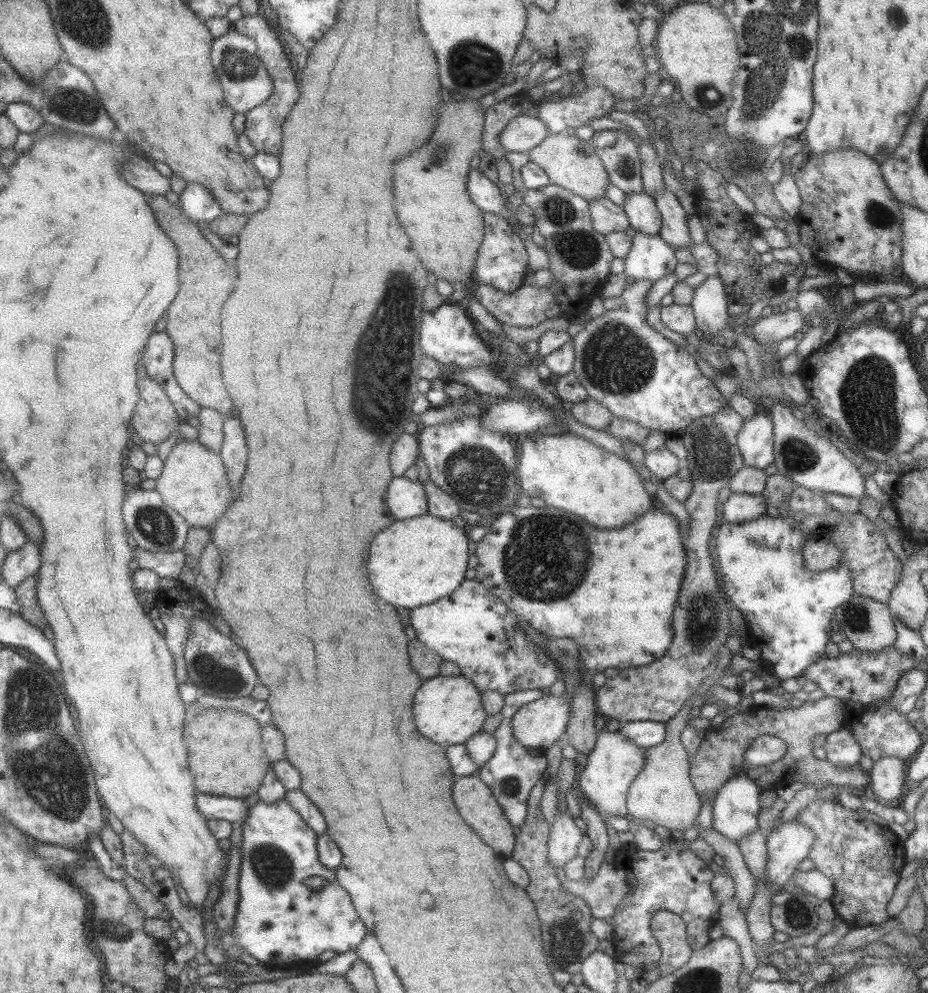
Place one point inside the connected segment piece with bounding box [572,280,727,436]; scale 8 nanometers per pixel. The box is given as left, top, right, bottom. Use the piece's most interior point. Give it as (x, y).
(634, 371)

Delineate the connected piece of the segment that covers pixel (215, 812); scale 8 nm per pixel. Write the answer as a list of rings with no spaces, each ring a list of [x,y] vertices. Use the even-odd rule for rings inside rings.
[[[204,793],[195,794],[196,808],[203,814],[206,820],[227,820],[231,823],[243,824],[250,806],[244,802],[244,798],[230,798]]]

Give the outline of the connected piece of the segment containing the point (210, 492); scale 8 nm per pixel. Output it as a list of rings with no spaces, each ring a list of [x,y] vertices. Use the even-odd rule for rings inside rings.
[[[198,439],[173,445],[163,462],[161,475],[156,479],[155,489],[191,527],[207,528],[210,523],[218,522],[230,502],[234,502],[230,498],[234,492],[229,488],[227,468],[220,451],[208,450]]]

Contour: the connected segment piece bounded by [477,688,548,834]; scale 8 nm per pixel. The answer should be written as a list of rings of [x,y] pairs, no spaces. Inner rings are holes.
[[[533,688],[532,690],[522,690],[505,695],[505,705],[501,711],[504,719],[498,729],[493,732],[497,740],[497,747],[490,760],[487,760],[477,773],[492,790],[494,798],[499,802],[510,824],[515,828],[516,834],[521,830],[521,825],[524,824],[528,816],[527,802],[532,787],[546,770],[548,760],[545,757],[545,749],[528,748],[514,738],[512,718],[514,718],[514,714],[520,710],[521,706],[542,698],[546,693],[547,691],[544,689]]]

